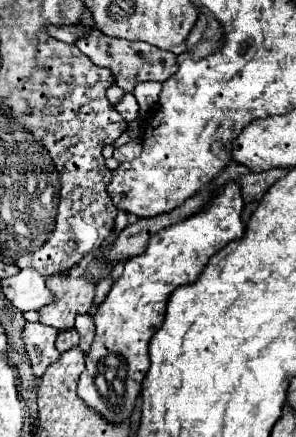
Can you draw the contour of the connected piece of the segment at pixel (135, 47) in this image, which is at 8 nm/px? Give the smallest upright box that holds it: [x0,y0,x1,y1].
[76,28,178,92]

